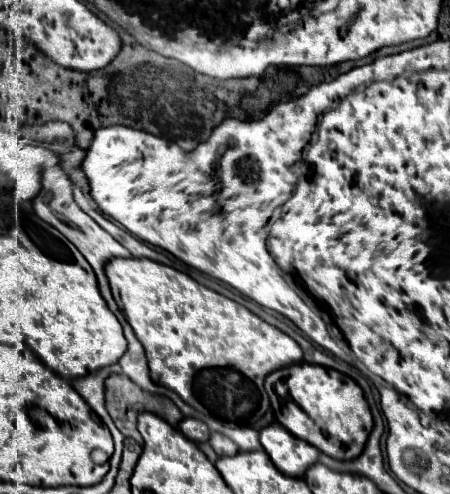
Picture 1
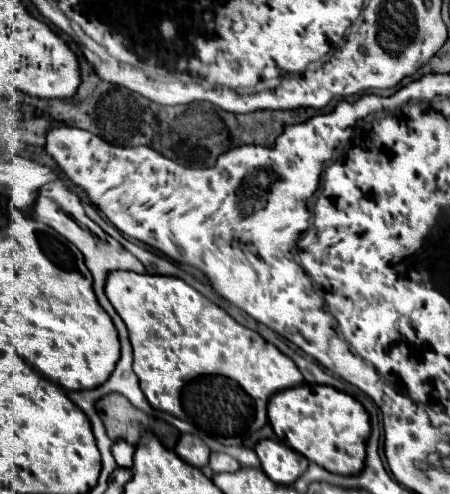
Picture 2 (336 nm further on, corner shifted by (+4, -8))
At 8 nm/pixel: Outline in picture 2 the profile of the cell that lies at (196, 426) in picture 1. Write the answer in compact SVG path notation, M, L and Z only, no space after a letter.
M182 434L174 450L184 462L196 468L204 468L210 458L210 448L194 434Z

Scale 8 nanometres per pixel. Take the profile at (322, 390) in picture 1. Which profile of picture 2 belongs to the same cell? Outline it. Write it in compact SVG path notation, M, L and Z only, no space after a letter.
M300 384L276 392L268 402L268 420L282 444L300 452L328 472L352 476L362 472L366 442L370 438L370 418L364 406L352 396L322 384Z

